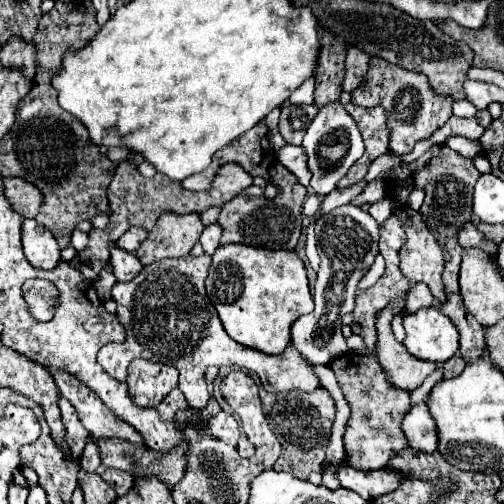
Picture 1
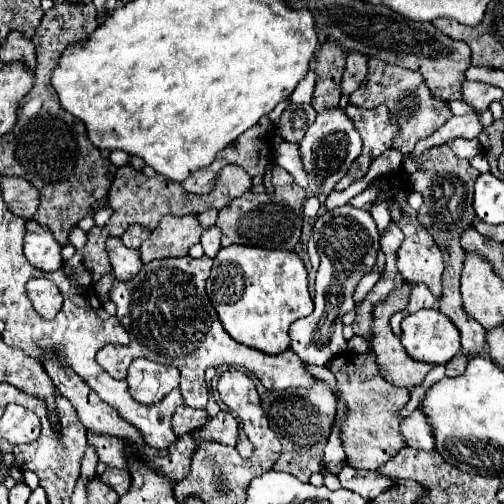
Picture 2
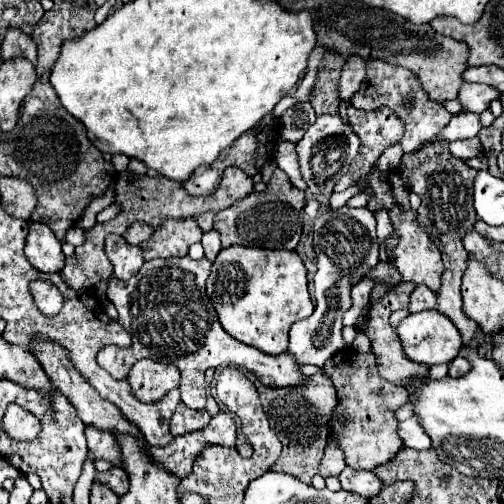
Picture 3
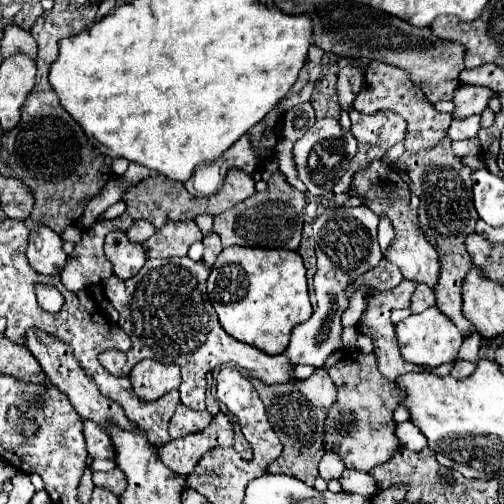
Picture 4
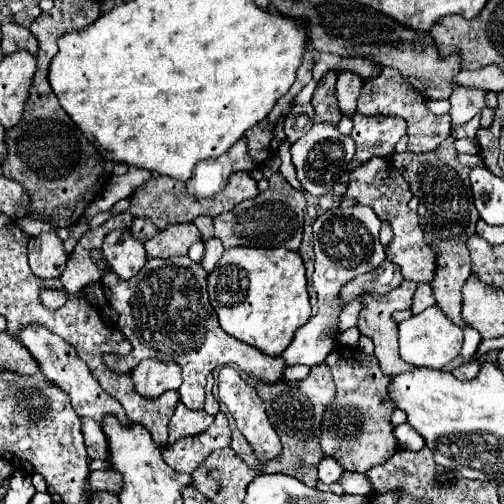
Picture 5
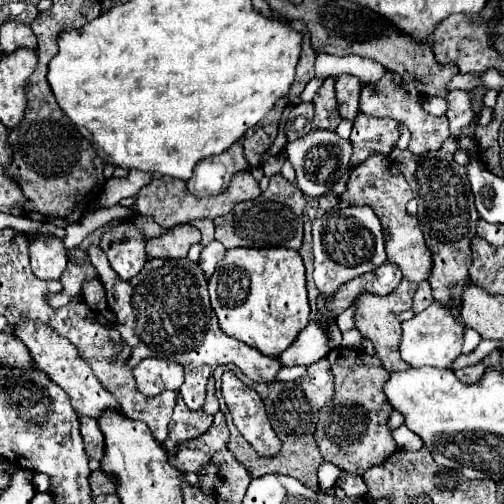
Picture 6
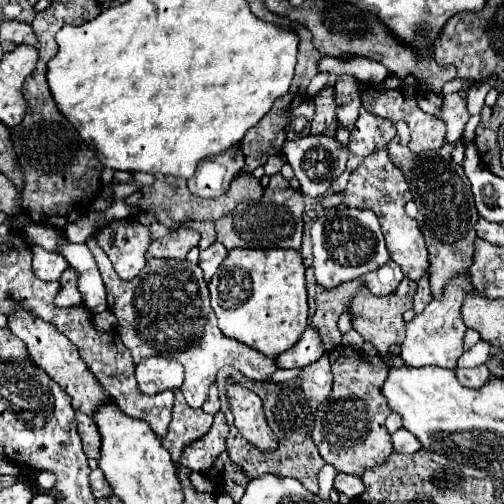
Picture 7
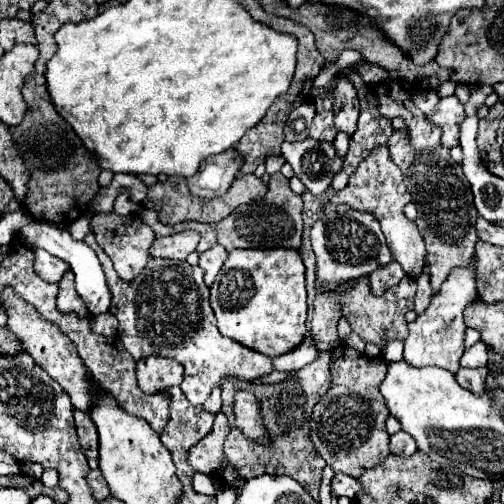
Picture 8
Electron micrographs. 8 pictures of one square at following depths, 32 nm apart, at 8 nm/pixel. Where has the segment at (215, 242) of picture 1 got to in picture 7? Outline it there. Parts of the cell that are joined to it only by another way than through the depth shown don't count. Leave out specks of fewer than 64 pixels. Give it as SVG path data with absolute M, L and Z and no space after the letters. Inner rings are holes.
M212 244L210 248L206 248L204 252L200 252L200 268L204 270L204 280L210 284L212 276L216 274L216 270L220 268L220 264L224 262L228 250L222 246L222 244Z

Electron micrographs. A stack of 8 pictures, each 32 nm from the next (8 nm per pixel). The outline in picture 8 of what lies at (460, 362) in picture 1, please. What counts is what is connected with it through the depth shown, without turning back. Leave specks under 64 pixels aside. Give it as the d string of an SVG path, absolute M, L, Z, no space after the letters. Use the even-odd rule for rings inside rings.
M460 368L456 374L458 384L474 394L484 392L484 378L486 378L486 368Z

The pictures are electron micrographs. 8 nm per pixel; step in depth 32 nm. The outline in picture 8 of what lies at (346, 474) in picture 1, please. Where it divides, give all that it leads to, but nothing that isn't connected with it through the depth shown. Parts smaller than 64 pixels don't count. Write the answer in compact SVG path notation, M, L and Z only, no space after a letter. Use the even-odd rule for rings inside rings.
M336 474L330 482L330 488L334 496L356 496L356 492L360 492L360 482L352 476Z

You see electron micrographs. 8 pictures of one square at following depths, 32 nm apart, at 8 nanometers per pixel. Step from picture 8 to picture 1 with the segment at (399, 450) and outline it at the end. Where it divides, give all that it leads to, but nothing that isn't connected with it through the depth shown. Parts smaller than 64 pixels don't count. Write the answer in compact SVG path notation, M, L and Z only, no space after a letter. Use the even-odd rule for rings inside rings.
M418 404L404 416L402 432L410 448L422 450L422 452L436 452L438 432L426 404Z

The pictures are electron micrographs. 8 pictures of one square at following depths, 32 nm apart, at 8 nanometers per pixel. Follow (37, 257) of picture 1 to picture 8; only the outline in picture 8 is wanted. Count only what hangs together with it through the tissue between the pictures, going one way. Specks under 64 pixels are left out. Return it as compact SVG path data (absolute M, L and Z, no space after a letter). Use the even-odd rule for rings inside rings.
M36 248L34 254L36 254L34 270L36 270L36 274L38 274L42 280L46 280L46 282L56 284L56 282L60 282L60 278L64 276L64 272L70 270L68 264L64 264L64 260L60 260L60 258L48 254L46 250Z

